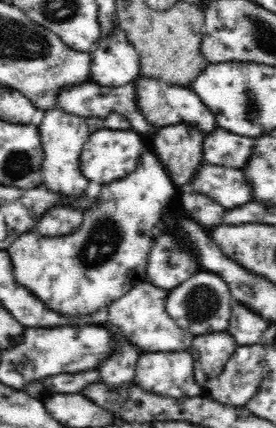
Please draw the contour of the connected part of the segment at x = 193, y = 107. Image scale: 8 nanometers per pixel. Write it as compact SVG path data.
M142 74L138 75L133 83L134 92L136 92L136 108L140 110L140 114L150 126L160 129L164 126L176 125L176 123L188 123L188 125L196 125L204 133L210 133L216 129L214 115L208 111L206 104L202 103L196 92L189 87L164 83Z

